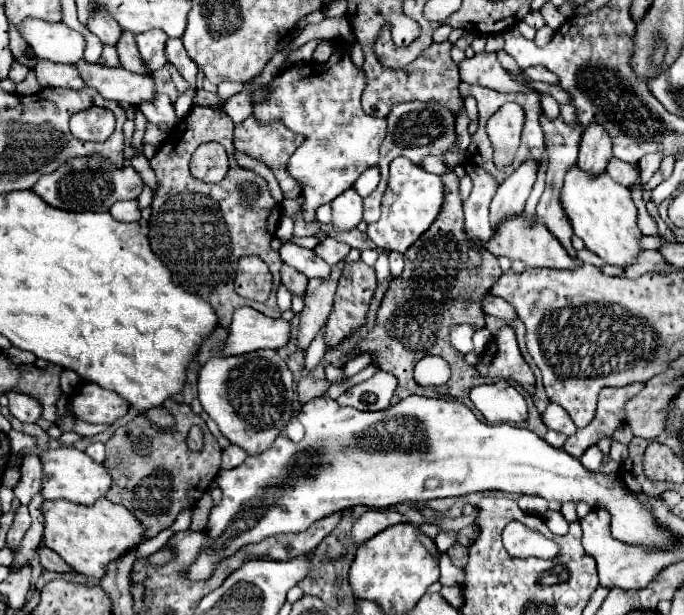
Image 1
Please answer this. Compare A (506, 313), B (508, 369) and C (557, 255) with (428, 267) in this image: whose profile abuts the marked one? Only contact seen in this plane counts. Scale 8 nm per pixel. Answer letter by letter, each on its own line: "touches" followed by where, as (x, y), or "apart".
A: touches (480, 303)
B: touches (481, 374)
C: touches (490, 251)

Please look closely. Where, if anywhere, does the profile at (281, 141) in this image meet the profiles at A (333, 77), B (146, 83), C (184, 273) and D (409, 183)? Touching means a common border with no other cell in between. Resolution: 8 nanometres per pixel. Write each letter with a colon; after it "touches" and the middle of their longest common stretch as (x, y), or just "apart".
A: touches (293, 152)
B: apart
C: touches (232, 137)
D: apart

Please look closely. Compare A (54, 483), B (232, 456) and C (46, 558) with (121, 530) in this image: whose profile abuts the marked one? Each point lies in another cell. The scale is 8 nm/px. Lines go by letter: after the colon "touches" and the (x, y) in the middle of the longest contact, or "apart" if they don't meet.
A: touches (74, 501)
B: apart
C: touches (59, 555)

